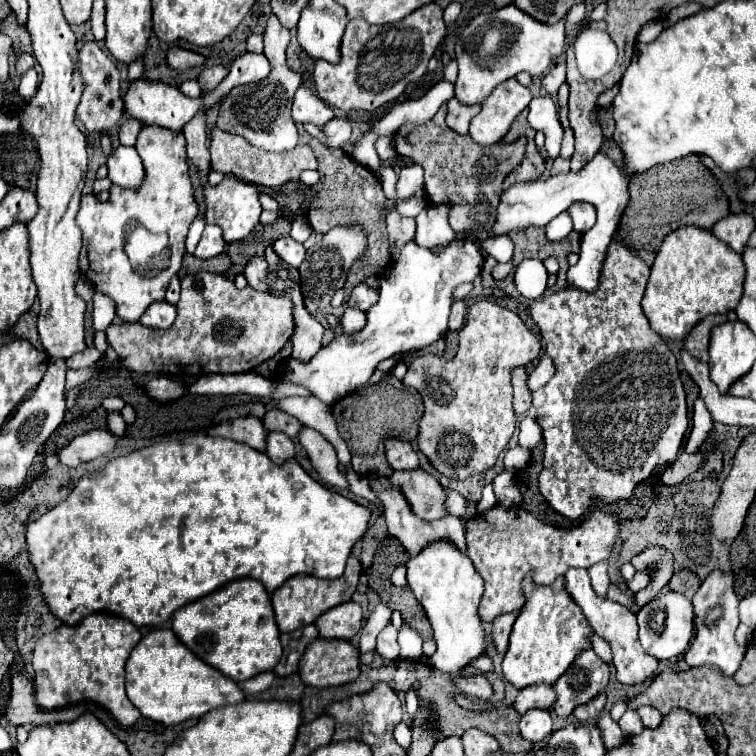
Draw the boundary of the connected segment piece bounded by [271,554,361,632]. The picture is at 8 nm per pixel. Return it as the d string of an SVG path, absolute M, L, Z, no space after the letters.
M351 554L347 560L345 574L341 578L323 580L323 578L315 578L309 574L299 574L295 578L289 578L281 588L277 588L271 594L271 602L273 602L273 610L275 610L279 630L281 632L293 632L293 630L303 628L307 624L313 624L317 620L317 616L321 616L323 612L327 612L327 610L343 604L343 602L349 602L357 590L359 574L361 574L361 562Z

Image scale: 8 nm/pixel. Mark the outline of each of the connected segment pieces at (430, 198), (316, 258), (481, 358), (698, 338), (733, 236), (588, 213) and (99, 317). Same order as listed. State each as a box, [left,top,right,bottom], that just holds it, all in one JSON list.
[[395,104,527,236],[299,224,367,316],[403,300,541,480],[685,316,727,362],[713,214,755,252],[567,204,597,232],[93,290,117,330]]

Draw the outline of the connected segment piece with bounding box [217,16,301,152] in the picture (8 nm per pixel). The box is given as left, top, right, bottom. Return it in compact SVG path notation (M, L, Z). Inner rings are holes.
M271 16L267 22L265 36L263 36L265 56L273 66L271 74L261 82L233 88L231 94L223 100L219 108L219 118L217 118L217 126L221 130L239 134L253 146L261 150L269 150L269 152L285 152L285 150L295 148L299 142L299 132L291 118L291 104L293 104L295 90L301 86L301 76L289 70L285 64L285 50L289 46L289 38L291 38L289 30L281 28L279 20Z

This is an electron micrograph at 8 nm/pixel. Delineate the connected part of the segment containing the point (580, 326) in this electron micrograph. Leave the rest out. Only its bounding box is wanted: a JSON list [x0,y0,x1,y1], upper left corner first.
[529,242,689,520]

